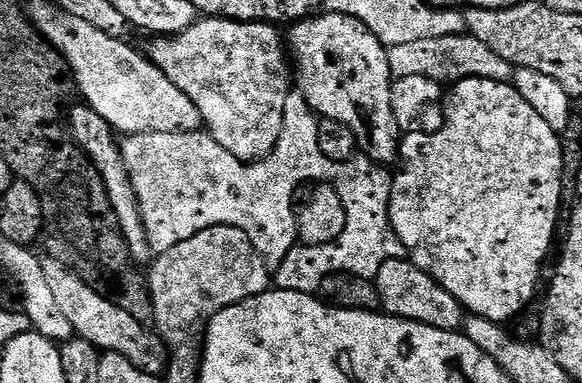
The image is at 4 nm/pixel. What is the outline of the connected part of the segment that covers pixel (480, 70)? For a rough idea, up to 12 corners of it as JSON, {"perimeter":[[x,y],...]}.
{"perimeter":[[467,34],[388,48],[395,79],[508,82],[513,65]]}

